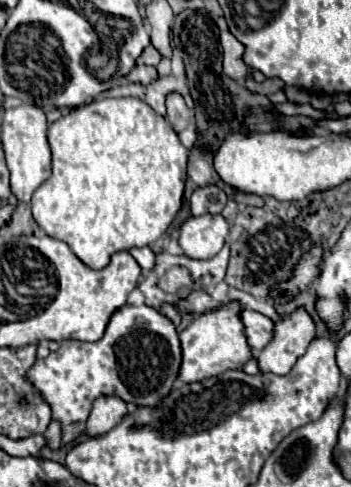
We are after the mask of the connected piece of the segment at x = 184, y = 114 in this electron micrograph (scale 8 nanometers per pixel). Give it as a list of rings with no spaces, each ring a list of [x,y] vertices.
[[[169,93],[169,99],[167,99],[167,121],[173,125],[175,131],[181,131],[189,125],[191,117],[189,117],[189,109],[183,101],[183,97],[179,93]]]

